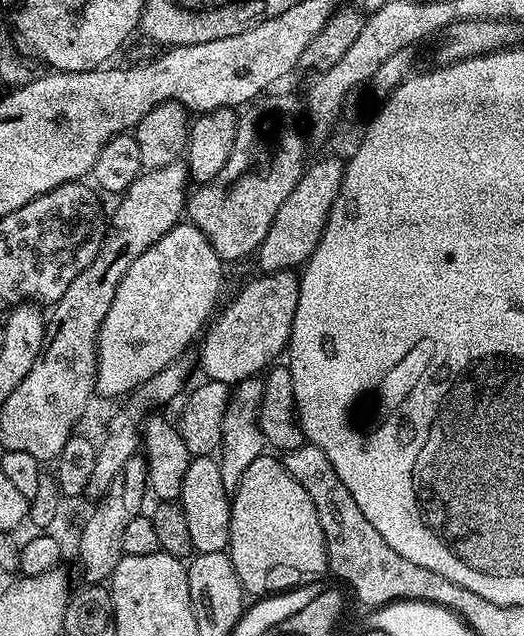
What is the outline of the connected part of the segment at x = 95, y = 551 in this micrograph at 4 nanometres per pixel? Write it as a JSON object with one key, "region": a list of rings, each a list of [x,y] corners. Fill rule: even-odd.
{"region":[[[137,453],[117,473],[113,485],[98,500],[99,503],[91,511],[91,516],[83,523],[83,532],[79,535],[79,571],[87,575],[86,582],[91,585],[103,585],[108,582],[117,569],[117,561],[123,559],[121,533],[125,533],[125,525],[133,521],[144,510],[143,498],[148,498],[147,461],[142,454]]]}

